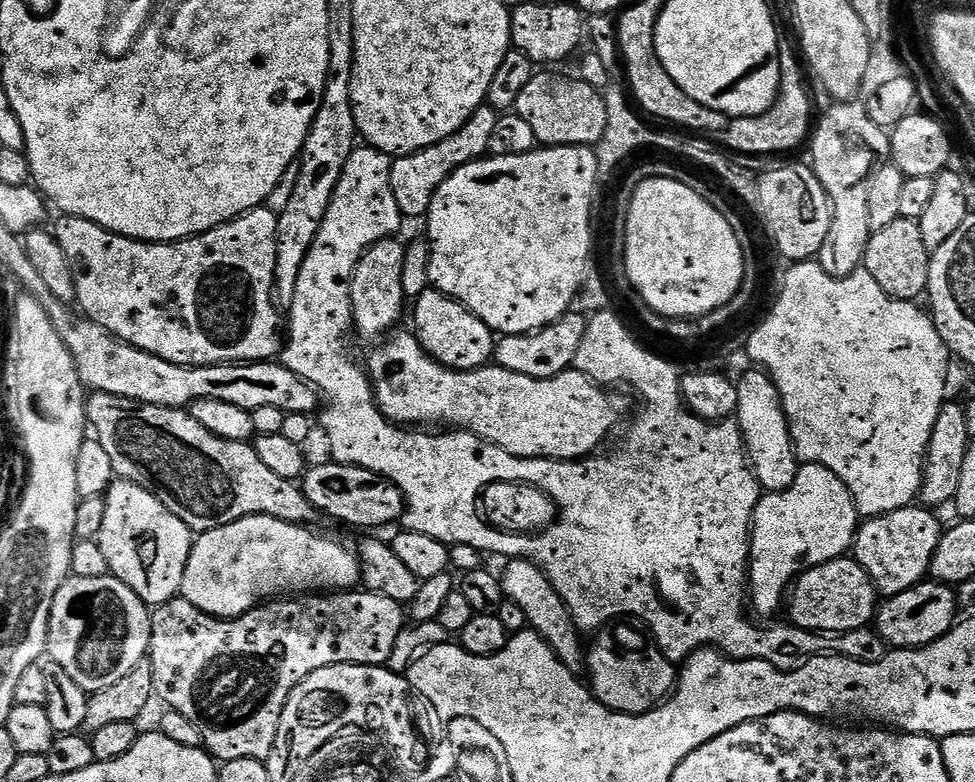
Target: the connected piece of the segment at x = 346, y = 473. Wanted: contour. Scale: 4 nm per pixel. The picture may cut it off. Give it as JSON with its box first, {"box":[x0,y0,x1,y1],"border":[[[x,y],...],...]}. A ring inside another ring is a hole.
{"box":[302,463,404,528],"border":[[[327,463],[309,467],[302,477],[306,498],[316,507],[317,513],[324,515],[325,512],[330,519],[341,520],[352,528],[384,528],[403,517],[404,495],[394,482],[358,466]]]}

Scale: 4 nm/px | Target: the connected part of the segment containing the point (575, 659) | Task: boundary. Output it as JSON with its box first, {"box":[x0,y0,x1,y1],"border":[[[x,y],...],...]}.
{"box":[502,559,586,673],"border":[[[509,559],[502,571],[502,583],[504,595],[509,600],[518,602],[522,606],[522,614],[526,614],[528,628],[537,632],[541,638],[554,650],[554,654],[570,671],[579,673],[586,664],[586,648],[580,639],[582,633],[572,619],[572,611],[566,606],[566,602],[554,590],[548,575],[537,564],[530,560]]]}

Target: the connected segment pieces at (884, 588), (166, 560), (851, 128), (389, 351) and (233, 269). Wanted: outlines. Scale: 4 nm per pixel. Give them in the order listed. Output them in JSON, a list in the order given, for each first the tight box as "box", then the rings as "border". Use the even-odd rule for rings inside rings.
[{"box":[851,506,942,597],"border":[[[909,506],[890,514],[865,519],[856,529],[851,555],[870,574],[872,584],[881,597],[902,594],[920,583],[932,571],[934,550],[942,531],[937,513],[927,506]]]},{"box":[96,479,192,608],"border":[[[113,479],[104,497],[105,521],[96,541],[106,557],[109,573],[130,586],[150,608],[175,599],[192,549],[192,529],[171,514],[152,492],[129,480]]]},{"box":[810,102,890,278],"border":[[[836,102],[824,112],[824,117],[819,117],[814,131],[810,136],[810,148],[812,144],[812,160],[810,167],[815,172],[818,182],[828,195],[828,201],[832,203],[832,221],[830,222],[830,234],[826,234],[826,242],[822,242],[822,250],[818,257],[818,263],[826,274],[834,278],[846,278],[850,274],[861,271],[866,254],[868,239],[872,237],[870,226],[870,213],[866,211],[868,179],[874,170],[878,170],[881,164],[889,159],[890,152],[887,147],[880,148],[880,144],[887,145],[890,140],[889,133],[874,122],[868,113],[868,105],[864,102]]]},{"box":[366,331,624,460],"border":[[[397,331],[395,334],[389,335],[379,345],[381,348],[369,358],[368,364],[366,363],[366,371],[372,381],[372,391],[376,393],[376,406],[380,409],[381,414],[384,415],[384,418],[391,420],[393,424],[399,424],[401,426],[432,426],[428,424],[444,424],[440,426],[448,430],[467,430],[475,434],[475,436],[482,437],[483,440],[488,440],[494,446],[498,446],[510,454],[521,456],[527,460],[582,460],[591,457],[595,453],[592,451],[619,426],[620,419],[624,416],[623,398],[615,396],[612,393],[615,391],[597,384],[596,381],[581,372],[569,370],[558,374],[554,378],[542,378],[541,380],[526,378],[526,374],[514,374],[514,370],[506,370],[499,366],[485,366],[483,368],[475,368],[469,372],[456,372],[453,368],[446,368],[425,354],[424,348],[417,342],[415,335],[411,331],[399,332]]]},{"box":[54,206,286,364],"border":[[[261,206],[252,212],[245,212],[227,224],[220,224],[208,232],[198,236],[190,236],[187,240],[171,242],[149,242],[147,240],[132,240],[129,236],[119,236],[109,228],[98,226],[81,216],[59,217],[61,220],[54,227],[56,241],[62,246],[62,254],[66,254],[66,262],[70,262],[70,274],[74,274],[75,303],[79,311],[88,319],[102,326],[108,333],[125,344],[132,344],[136,348],[146,350],[150,355],[162,358],[166,362],[175,364],[231,364],[233,362],[272,362],[281,355],[286,343],[285,333],[282,331],[282,312],[274,299],[276,286],[276,231],[277,213],[268,207]]]}]

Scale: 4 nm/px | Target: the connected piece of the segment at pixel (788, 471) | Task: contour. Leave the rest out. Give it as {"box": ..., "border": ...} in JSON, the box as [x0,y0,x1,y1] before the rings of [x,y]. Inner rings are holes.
{"box":[734,370,798,493],"border":[[[763,370],[751,371],[736,380],[738,406],[734,419],[740,425],[744,451],[748,454],[748,462],[752,465],[752,472],[756,476],[756,481],[760,483],[761,489],[765,493],[785,492],[794,482],[798,467],[786,414],[776,383],[772,381],[771,376]]]}

